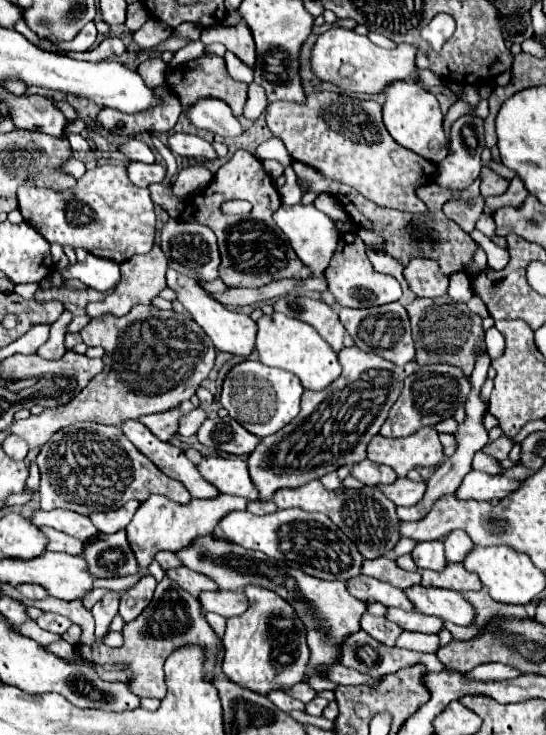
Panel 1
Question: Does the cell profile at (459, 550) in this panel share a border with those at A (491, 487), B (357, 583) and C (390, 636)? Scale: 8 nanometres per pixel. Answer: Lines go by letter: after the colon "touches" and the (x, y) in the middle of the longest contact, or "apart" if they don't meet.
A: apart
B: apart
C: apart

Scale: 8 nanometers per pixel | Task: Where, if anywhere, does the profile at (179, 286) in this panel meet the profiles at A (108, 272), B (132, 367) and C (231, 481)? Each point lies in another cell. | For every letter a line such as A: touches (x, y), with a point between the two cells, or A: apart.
A: apart
B: touches (203, 330)
C: apart

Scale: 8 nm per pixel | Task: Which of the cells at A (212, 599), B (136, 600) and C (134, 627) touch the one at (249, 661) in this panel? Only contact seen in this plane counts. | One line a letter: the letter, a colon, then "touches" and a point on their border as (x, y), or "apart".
A: touches (244, 610)
B: apart
C: touches (222, 650)

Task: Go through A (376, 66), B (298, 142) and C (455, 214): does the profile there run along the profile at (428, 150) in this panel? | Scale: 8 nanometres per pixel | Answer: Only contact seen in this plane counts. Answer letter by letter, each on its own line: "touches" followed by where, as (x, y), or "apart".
A: touches (397, 79)
B: touches (399, 143)
C: apart

